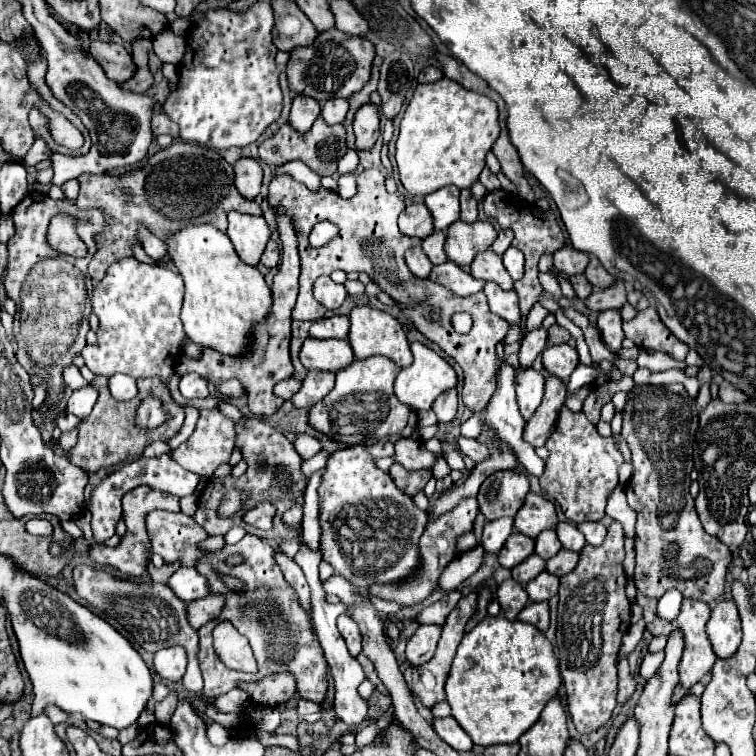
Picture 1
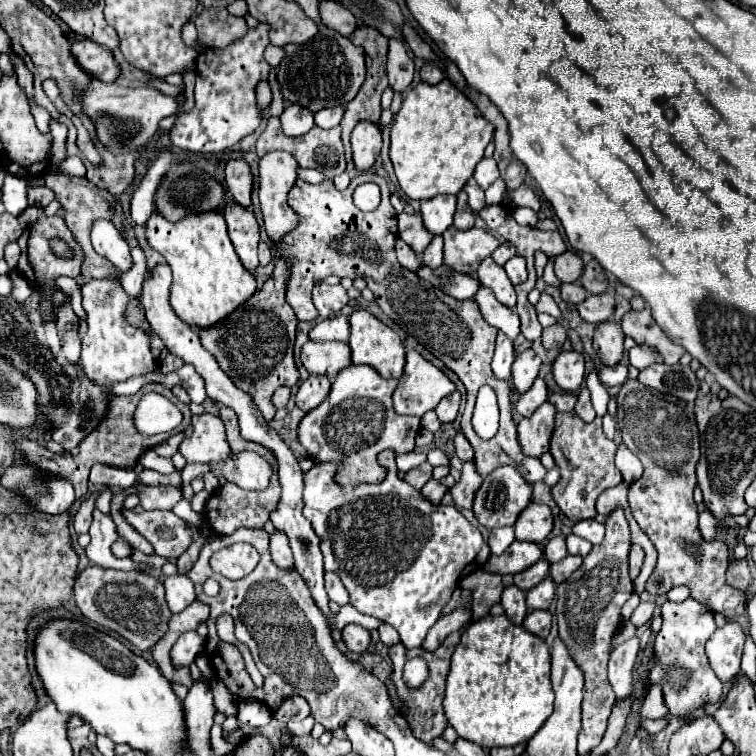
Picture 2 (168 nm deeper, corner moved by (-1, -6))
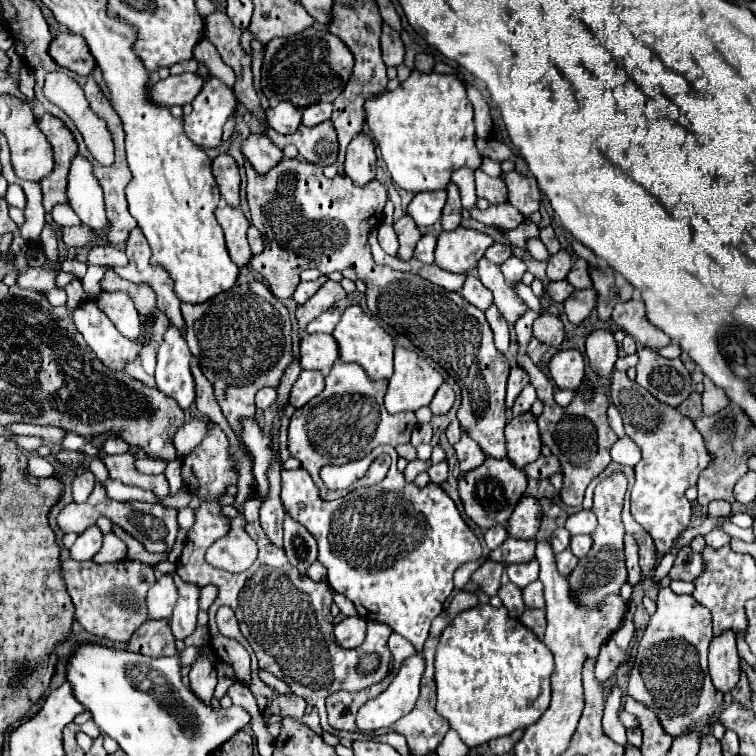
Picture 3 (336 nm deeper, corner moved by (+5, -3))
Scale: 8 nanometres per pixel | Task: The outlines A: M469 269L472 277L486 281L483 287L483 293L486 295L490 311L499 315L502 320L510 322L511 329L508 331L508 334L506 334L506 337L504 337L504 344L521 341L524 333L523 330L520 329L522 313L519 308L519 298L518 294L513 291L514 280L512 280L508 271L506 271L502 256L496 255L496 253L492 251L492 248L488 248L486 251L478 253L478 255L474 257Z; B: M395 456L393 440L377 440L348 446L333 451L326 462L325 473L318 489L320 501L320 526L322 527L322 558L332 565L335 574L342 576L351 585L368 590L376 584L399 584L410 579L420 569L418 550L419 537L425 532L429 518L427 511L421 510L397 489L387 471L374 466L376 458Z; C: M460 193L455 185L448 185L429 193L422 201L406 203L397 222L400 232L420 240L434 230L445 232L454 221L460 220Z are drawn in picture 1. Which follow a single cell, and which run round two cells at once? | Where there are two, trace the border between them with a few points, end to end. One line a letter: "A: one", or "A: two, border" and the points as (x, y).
A: two, border (486, 282), (493, 281), (506, 290), (512, 290)
B: one
C: two, border (422, 201), (431, 215), (434, 229)

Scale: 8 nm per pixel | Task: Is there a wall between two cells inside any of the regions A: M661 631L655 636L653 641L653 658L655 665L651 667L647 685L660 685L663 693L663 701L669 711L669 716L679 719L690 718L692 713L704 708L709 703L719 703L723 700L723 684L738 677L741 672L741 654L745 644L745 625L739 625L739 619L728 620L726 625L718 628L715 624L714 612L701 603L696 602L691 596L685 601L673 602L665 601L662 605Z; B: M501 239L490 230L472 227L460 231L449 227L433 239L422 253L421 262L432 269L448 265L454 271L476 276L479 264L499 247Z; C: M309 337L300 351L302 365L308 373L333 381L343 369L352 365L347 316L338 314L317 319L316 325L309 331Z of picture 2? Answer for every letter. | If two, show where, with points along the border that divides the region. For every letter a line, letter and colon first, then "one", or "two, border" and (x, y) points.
A: two, border (718, 628), (706, 641), (705, 654), (714, 674), (723, 683)
B: two, border (442, 236), (443, 250), (444, 264)
C: two, border (310, 339), (317, 341), (334, 339), (347, 343)

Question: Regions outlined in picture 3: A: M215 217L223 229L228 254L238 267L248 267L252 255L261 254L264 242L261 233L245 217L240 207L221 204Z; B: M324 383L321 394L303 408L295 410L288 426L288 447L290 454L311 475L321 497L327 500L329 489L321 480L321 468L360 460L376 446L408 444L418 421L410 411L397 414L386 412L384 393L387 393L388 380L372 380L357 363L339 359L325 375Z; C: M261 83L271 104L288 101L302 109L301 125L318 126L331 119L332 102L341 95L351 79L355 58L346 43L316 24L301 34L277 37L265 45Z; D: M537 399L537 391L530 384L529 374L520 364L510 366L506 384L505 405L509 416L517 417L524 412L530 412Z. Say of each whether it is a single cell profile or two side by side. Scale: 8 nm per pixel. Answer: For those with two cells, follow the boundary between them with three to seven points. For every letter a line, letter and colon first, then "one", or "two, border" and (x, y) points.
A: two, border (250, 225), (247, 229), (246, 237), (252, 254)
B: one
C: two, border (331, 103), (318, 101), (302, 109)
D: two, border (529, 382), (516, 396), (509, 411)

